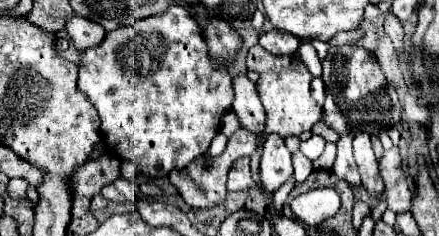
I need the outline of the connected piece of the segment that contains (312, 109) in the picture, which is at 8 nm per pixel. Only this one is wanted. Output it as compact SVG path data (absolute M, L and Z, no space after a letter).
M253 45L247 55L247 67L259 73L259 81L255 85L259 99L267 111L265 137L269 133L279 133L281 137L301 135L303 131L311 131L313 125L321 121L321 107L315 103L315 99L309 93L313 75L299 59L299 53L287 57L271 57L271 53L267 53L263 47Z

